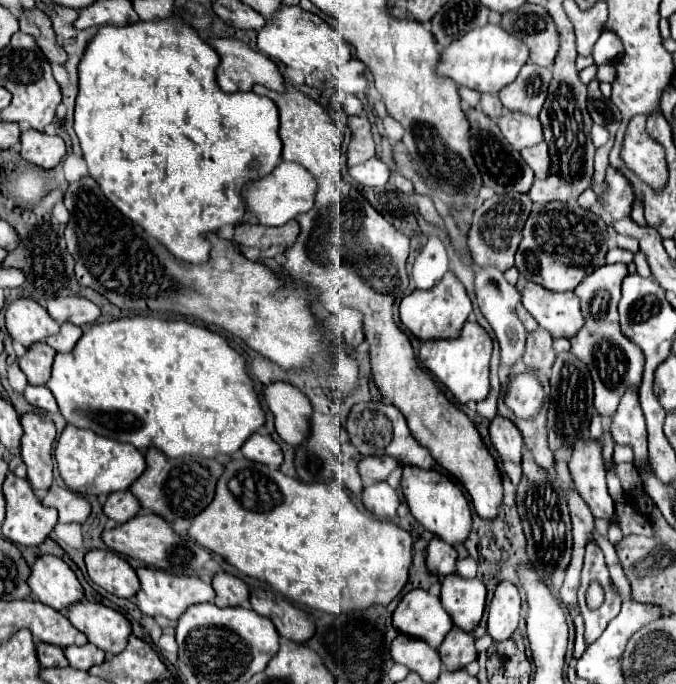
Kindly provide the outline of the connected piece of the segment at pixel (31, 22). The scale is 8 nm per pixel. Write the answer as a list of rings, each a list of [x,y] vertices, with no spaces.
[[[34,8],[30,12],[24,12],[22,18],[20,18],[20,30],[28,32],[28,34],[32,34],[36,38],[36,44],[42,48],[42,52],[46,54],[46,58],[52,64],[60,64],[60,66],[66,64],[68,54],[58,44],[56,34],[52,30],[52,22],[42,10]]]

